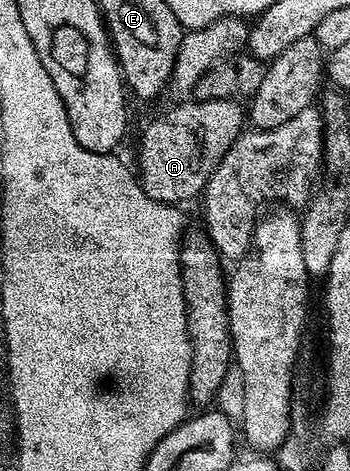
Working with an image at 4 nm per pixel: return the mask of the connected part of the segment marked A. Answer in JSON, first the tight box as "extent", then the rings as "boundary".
{"extent":[138,99,246,206],"boundary":[[[239,99],[185,100],[185,104],[176,104],[165,116],[158,117],[140,140],[138,183],[159,204],[180,206],[183,200],[197,199],[217,162],[246,128],[246,108]]]}

